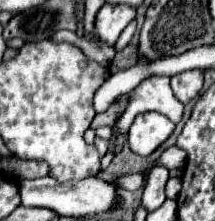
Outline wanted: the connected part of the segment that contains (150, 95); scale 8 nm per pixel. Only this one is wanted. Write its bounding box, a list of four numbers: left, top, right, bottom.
[114,76,184,154]

